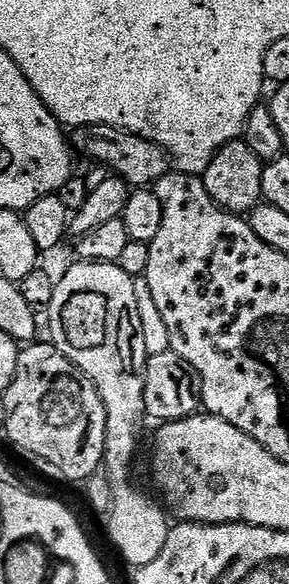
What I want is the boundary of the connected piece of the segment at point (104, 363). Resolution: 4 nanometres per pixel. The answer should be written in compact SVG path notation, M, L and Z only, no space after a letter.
M75 262L64 272L64 277L56 280L54 298L48 304L46 315L52 321L48 328L52 331L51 343L56 345L74 366L78 366L90 378L90 382L98 390L102 402L106 406L106 446L104 447L103 467L108 468L108 480L116 484L110 489L112 509L108 515L108 530L113 542L120 550L123 558L137 568L149 565L158 558L169 537L171 528L165 509L144 492L139 492L132 484L127 484L128 475L132 472L132 459L136 456L136 447L140 444L140 423L146 420L144 410L144 375L148 365L146 338L142 338L142 318L138 318L138 298L134 298L132 281L134 277L115 264L90 264Z

